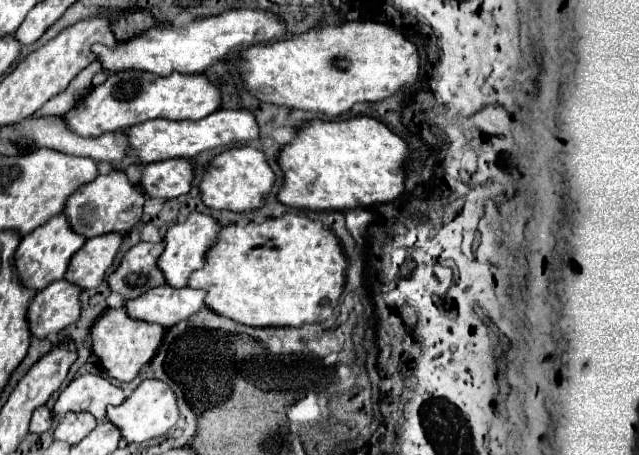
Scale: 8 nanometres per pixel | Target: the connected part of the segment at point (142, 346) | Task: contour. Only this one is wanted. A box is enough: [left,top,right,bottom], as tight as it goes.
[91,306,165,382]

